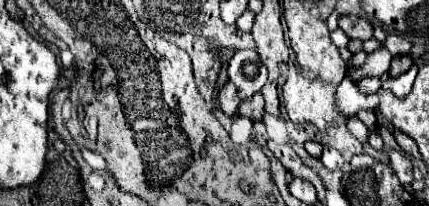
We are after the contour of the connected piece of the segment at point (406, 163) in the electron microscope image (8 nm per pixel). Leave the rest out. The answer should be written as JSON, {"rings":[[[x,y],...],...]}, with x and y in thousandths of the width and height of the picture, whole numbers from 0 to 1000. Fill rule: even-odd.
{"rings":[[[890,723],[904,772],[909,772],[909,801],[918,820],[918,840],[928,850],[928,879],[937,898],[951,898],[960,879],[960,791],[956,791],[956,762],[942,752],[942,743],[928,743],[918,723]]]}

